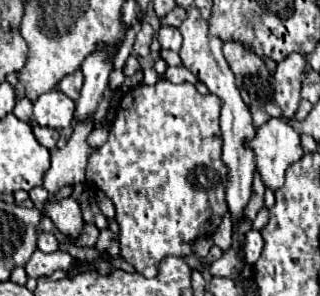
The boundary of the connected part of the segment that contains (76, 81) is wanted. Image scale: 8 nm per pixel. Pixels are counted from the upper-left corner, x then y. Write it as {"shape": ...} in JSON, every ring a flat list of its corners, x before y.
{"shape":[[77,71,77,73,71,73,71,75,63,77,63,79,59,81,57,89,59,89,61,93,65,93,67,97,71,97,73,101,77,101,79,91,81,91,81,85,83,85,83,75,81,75,81,71]]}

